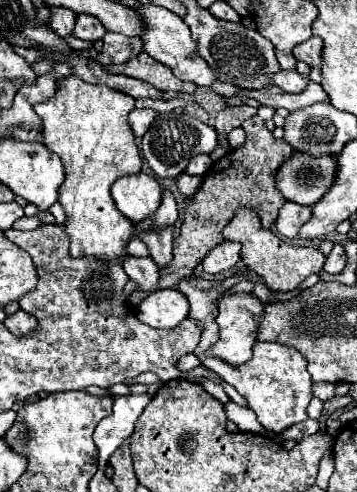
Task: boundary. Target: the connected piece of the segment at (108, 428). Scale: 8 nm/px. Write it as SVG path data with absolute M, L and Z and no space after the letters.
M148 394L140 396L116 396L114 410L94 430L94 442L98 446L100 464L108 464L108 456L134 432L134 422L150 402Z

